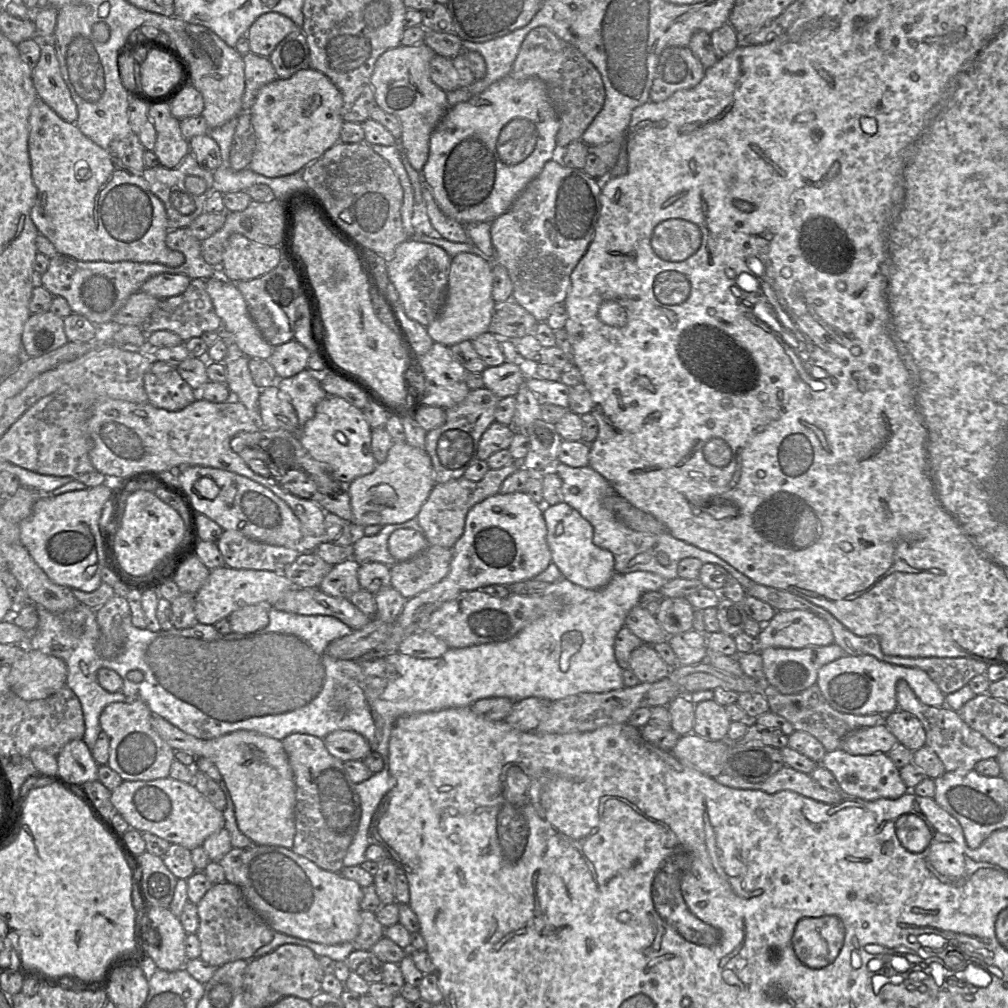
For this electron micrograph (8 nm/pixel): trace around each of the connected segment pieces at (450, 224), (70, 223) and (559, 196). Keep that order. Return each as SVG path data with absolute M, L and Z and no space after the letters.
M422 182L421 192L426 202L427 214L434 229L436 229L444 239L452 242L465 243L469 241L463 224L445 215L439 208L430 185Z
M39 97L30 109L28 121L31 175L37 189L31 218L39 234L43 234L55 246L57 254L80 261L147 262L170 267L184 263L184 255L166 245L169 228L165 207L150 190L142 174L131 172L109 150L87 138L75 123L62 119Z
M554 160L548 161L539 175L534 178L526 188L518 195L512 206L502 215L497 217L491 223L491 240L495 250L495 258L501 263L509 274L513 284L512 299L520 306L525 308L530 314L534 316L537 322L546 321L551 310L556 305L563 305L571 286L571 273L587 251L596 231L596 225L601 213L601 182L585 173L583 169L575 169L564 166Z

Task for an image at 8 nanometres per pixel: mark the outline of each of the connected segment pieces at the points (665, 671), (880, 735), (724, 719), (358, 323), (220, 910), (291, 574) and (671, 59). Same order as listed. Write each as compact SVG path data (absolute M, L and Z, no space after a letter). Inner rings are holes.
M643 643L630 656L630 669L642 683L654 683L669 676L672 668L660 657L653 645Z
M885 723L858 729L847 735L840 749L852 755L888 753L898 743Z
M713 700L695 705L694 734L711 741L724 741L732 721L725 707Z
M309 206L295 213L293 249L306 266L325 326L326 348L335 363L368 382L386 401L404 410L414 407L409 387L412 370L399 338L380 320L372 306L370 289L354 252L337 239Z
M228 881L214 884L197 904L199 927L196 932L201 945L200 959L220 967L236 960L249 961L262 946L271 942L274 931L248 904L240 886Z
M306 551L301 553L293 563L287 565L281 573L297 587L317 588L332 567L333 565L313 551Z
M689 47L664 49L650 89L650 101L661 102L678 90L694 88L703 79L705 70Z

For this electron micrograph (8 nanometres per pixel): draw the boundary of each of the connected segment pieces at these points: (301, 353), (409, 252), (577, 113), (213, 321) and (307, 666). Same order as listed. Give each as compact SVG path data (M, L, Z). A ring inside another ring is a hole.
M296 340L273 348L269 362L279 378L292 377L307 369L310 352Z
M407 239L397 246L393 259L388 262L389 280L399 294L403 310L410 319L424 327L428 327L438 317L445 304L451 261L452 257L441 247Z
M545 26L531 30L525 37L510 73L514 79L539 78L547 86L560 121L556 143L567 147L581 137L605 101L605 87L596 67L572 44L560 39Z
M191 279L189 286L183 293L160 300L155 310L143 323L142 329L146 335L158 330L168 330L178 334L183 342L194 337L201 337L204 332L220 332L222 321L216 314L206 290L206 280Z
M636 571L614 573L605 587L586 589L561 577L550 583L544 592L561 597L563 609L560 612L551 612L536 619L506 641L449 648L442 656L428 659L399 652L374 660L335 659L326 654L326 647L331 641L352 633L353 629L334 616L301 615L273 607L269 607L269 624L250 633L221 634L213 625L199 622L186 629L172 628L157 632L132 626L123 652L113 659L106 659L97 653L100 629L94 609L81 603L63 613L52 613L43 606L36 605L38 623L24 646L60 658L66 663L66 685L80 700L85 722L83 740L90 750L102 731L99 718L103 709L113 702L132 702L136 699L143 701L152 713L158 714L182 731L205 740L237 730L254 731L277 740L283 740L293 733L319 738L336 730L351 730L361 734L369 742L372 752L382 756L384 767L369 779L356 784L362 814L357 832L343 860L344 867L348 867L361 865L367 860L365 852L370 844L368 830L371 819L383 797L396 784L390 773L388 753L391 731L398 718L450 707L471 707L476 701L490 697L507 697L514 702L528 697L557 701L580 693L604 693L624 688L623 669L615 658L616 635L625 626L630 610L639 605L641 596L645 592L660 591L667 582L657 574ZM103 667L114 670L121 676L121 691L111 693L100 686L97 671ZM133 670L143 672L141 682L135 683L128 679L127 674ZM336 685L346 686L351 691L346 708L342 710L331 707Z

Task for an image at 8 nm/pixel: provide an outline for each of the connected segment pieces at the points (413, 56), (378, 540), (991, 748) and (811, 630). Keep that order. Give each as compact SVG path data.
M424 43L399 45L378 57L371 76L376 103L399 119L402 127L400 146L418 172L422 172L427 162L431 133L450 108L446 92L430 77L430 61L435 54L434 50Z
M413 518L400 524L384 525L381 531L373 536L357 534L353 542L353 558L359 563L380 562L387 566L396 563L394 557L388 550L388 539L393 531L403 528L412 528L422 531L417 518Z
M905 680L896 686L899 710L909 712L922 723L926 732L926 744L942 761L946 772L966 773L974 769L977 762L983 759L996 758L1001 749L987 740L981 733L972 729L959 716L957 711L947 706L934 707L923 704Z
M803 610L777 611L774 617L763 625L754 651L761 652L767 648L802 649L830 644L834 644L833 632L827 622L815 614Z

